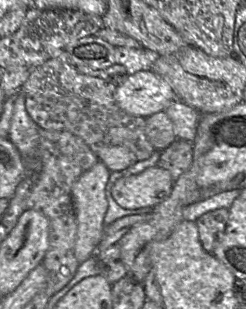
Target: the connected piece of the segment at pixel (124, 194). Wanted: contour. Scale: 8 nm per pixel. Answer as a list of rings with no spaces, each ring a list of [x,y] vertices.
[[[155,165],[139,174],[119,178],[111,195],[124,209],[156,207],[170,195],[173,184],[171,173]]]

